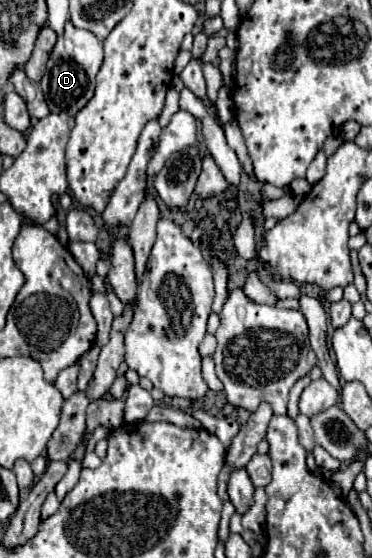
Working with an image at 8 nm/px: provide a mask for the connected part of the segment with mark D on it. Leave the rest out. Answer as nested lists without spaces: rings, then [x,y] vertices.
[[[71,22],[65,26],[65,34],[57,38],[57,44],[49,56],[41,90],[51,112],[65,112],[75,116],[95,94],[95,76],[103,64],[103,44],[89,30],[77,30]]]

